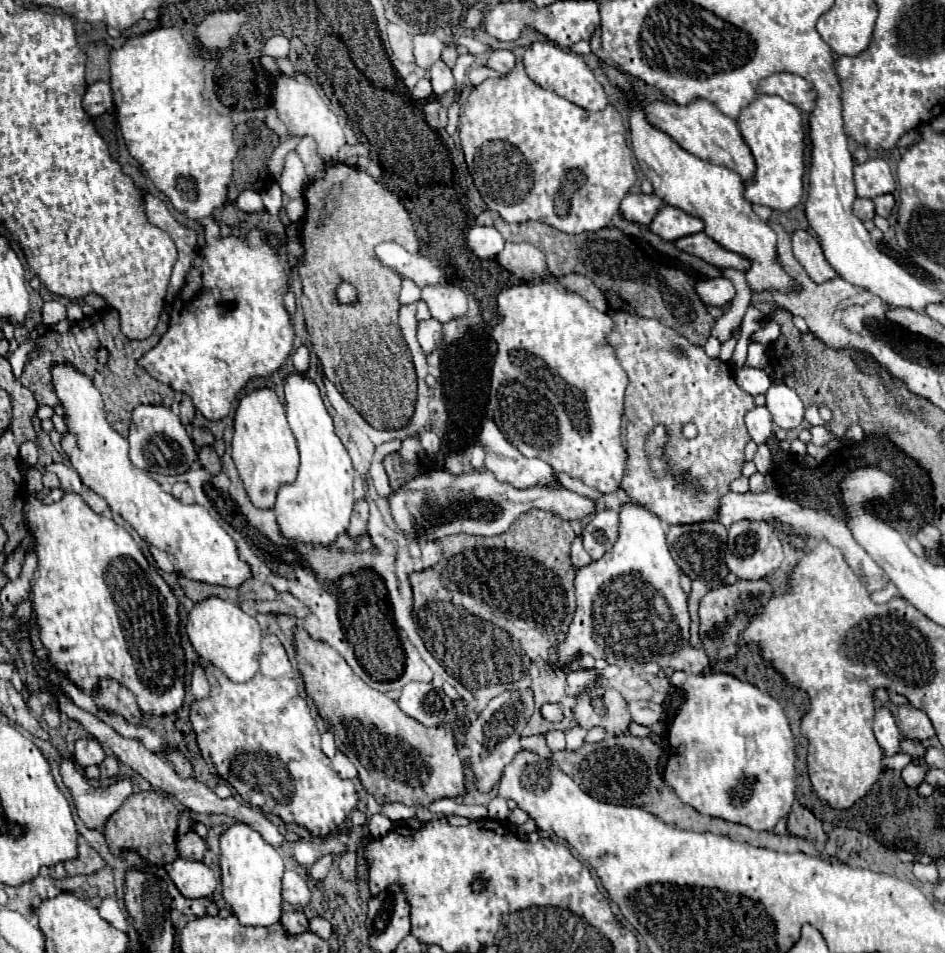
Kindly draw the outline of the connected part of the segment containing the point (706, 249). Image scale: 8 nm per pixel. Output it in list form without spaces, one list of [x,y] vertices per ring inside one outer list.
[[[704,232],[678,238],[672,244],[678,250],[684,250],[684,252],[688,252],[692,256],[698,256],[704,262],[708,262],[712,266],[718,266],[718,268],[736,268],[736,270],[742,270],[742,272],[746,272],[750,268],[750,260],[748,258],[722,248],[718,242],[714,242]]]

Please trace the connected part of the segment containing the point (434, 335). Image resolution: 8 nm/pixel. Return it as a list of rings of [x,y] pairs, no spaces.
[[[428,318],[428,320],[418,322],[418,342],[420,342],[426,356],[442,346],[442,340],[444,340],[442,328],[444,328],[444,324],[436,318]]]

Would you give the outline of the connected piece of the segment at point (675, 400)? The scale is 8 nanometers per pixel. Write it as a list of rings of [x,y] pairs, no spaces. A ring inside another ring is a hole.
[[[608,312],[608,316],[614,322],[614,330],[606,336],[606,342],[614,348],[630,380],[624,402],[624,414],[628,416],[628,466],[620,488],[636,504],[646,506],[668,524],[714,520],[720,496],[730,490],[732,480],[742,476],[744,446],[750,440],[744,416],[756,406],[754,396],[738,388],[734,372],[726,362],[706,356],[702,346],[690,344],[684,336],[658,320],[628,312]],[[674,346],[682,346],[684,356],[676,356],[672,352]],[[688,422],[698,428],[692,440],[682,434],[682,426]],[[656,424],[666,424],[670,432],[670,442],[666,446],[670,472],[666,478],[656,478],[650,472],[644,454],[646,436]]]

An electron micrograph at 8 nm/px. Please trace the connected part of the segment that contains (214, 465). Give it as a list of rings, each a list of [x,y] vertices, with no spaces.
[[[202,446],[202,448],[198,450],[198,460],[200,460],[200,464],[202,464],[212,476],[216,476],[216,474],[222,470],[222,462],[220,462],[220,458],[218,458],[218,454],[214,452],[212,446]]]

